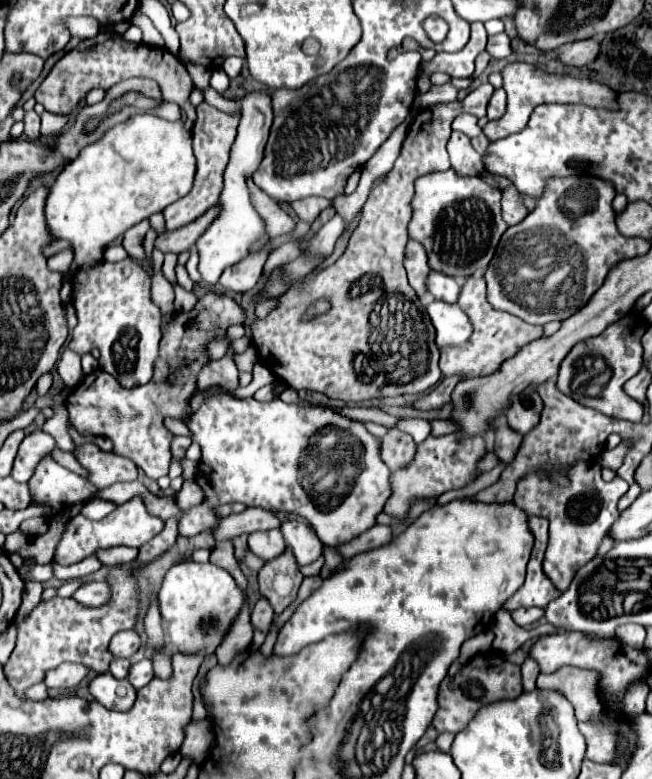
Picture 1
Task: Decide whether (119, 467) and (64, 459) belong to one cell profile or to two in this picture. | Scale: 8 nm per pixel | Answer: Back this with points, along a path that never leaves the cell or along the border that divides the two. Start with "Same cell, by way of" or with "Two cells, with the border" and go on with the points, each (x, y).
Two cells, with the border (74, 453), (74, 455), (77, 457), (77, 460), (81, 463), (81, 466), (84, 466), (88, 470), (88, 479)

